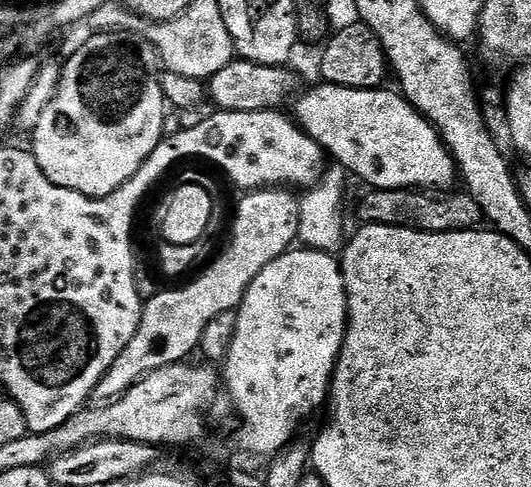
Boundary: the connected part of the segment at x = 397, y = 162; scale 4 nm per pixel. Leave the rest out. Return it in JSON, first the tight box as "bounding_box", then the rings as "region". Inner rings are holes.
{"bounding_box":[294,83,458,191],"region":[[[320,83],[317,89],[312,89],[309,93],[301,92],[299,96],[295,98],[296,101],[296,113],[294,112],[294,120],[301,129],[306,131],[306,135],[310,135],[310,139],[314,139],[324,148],[325,154],[333,162],[341,164],[349,174],[354,178],[361,177],[366,184],[370,185],[373,190],[377,189],[406,189],[406,190],[419,190],[419,191],[436,191],[434,189],[444,189],[440,191],[448,191],[453,188],[452,184],[457,184],[458,170],[456,167],[456,161],[452,158],[451,153],[448,152],[448,146],[444,144],[444,138],[437,133],[432,122],[428,118],[423,117],[421,113],[414,108],[414,106],[408,102],[399,92],[393,91],[391,93],[388,87],[381,87],[379,89],[347,89],[341,85],[329,85],[327,83]]]}

